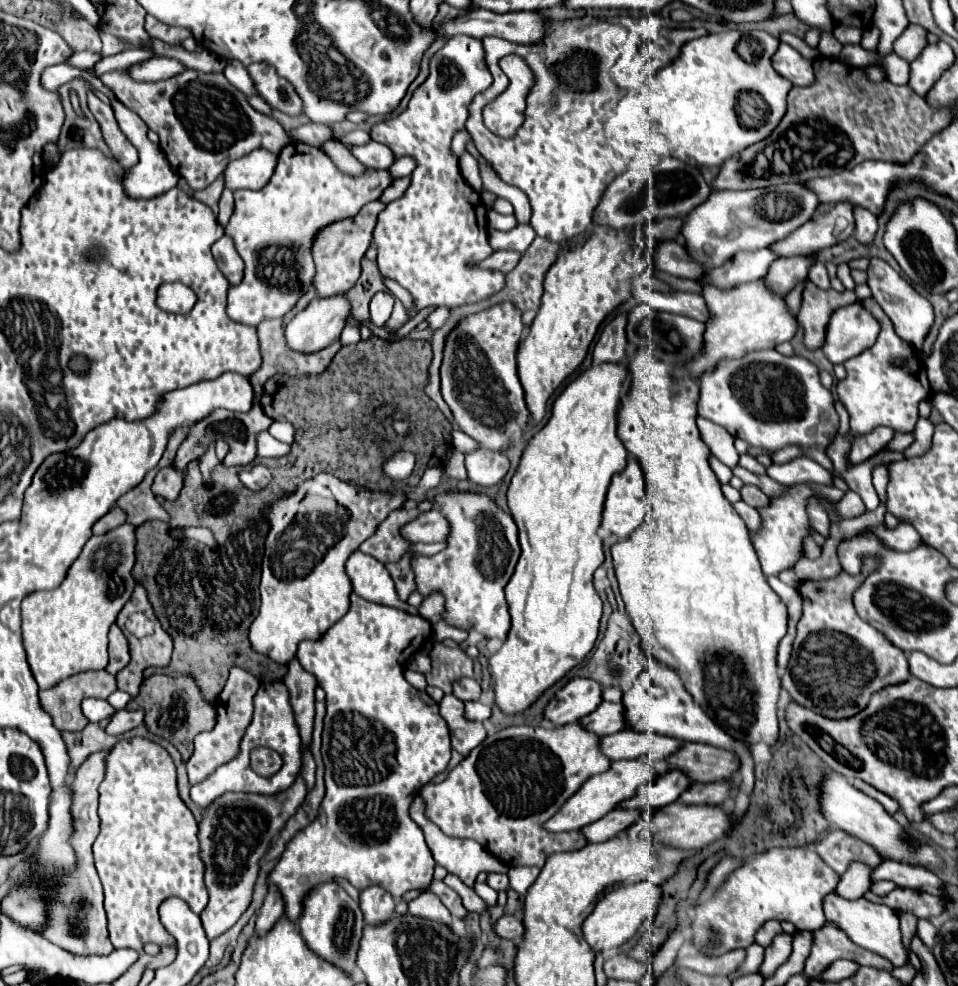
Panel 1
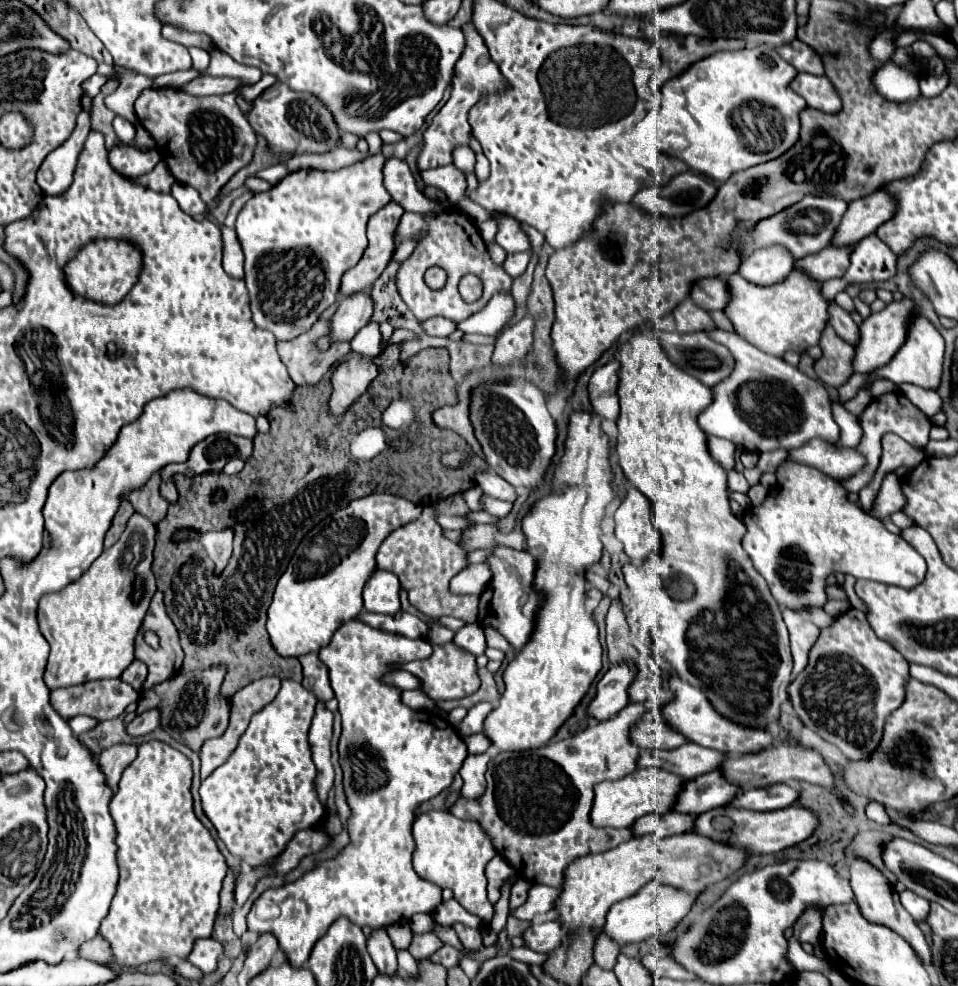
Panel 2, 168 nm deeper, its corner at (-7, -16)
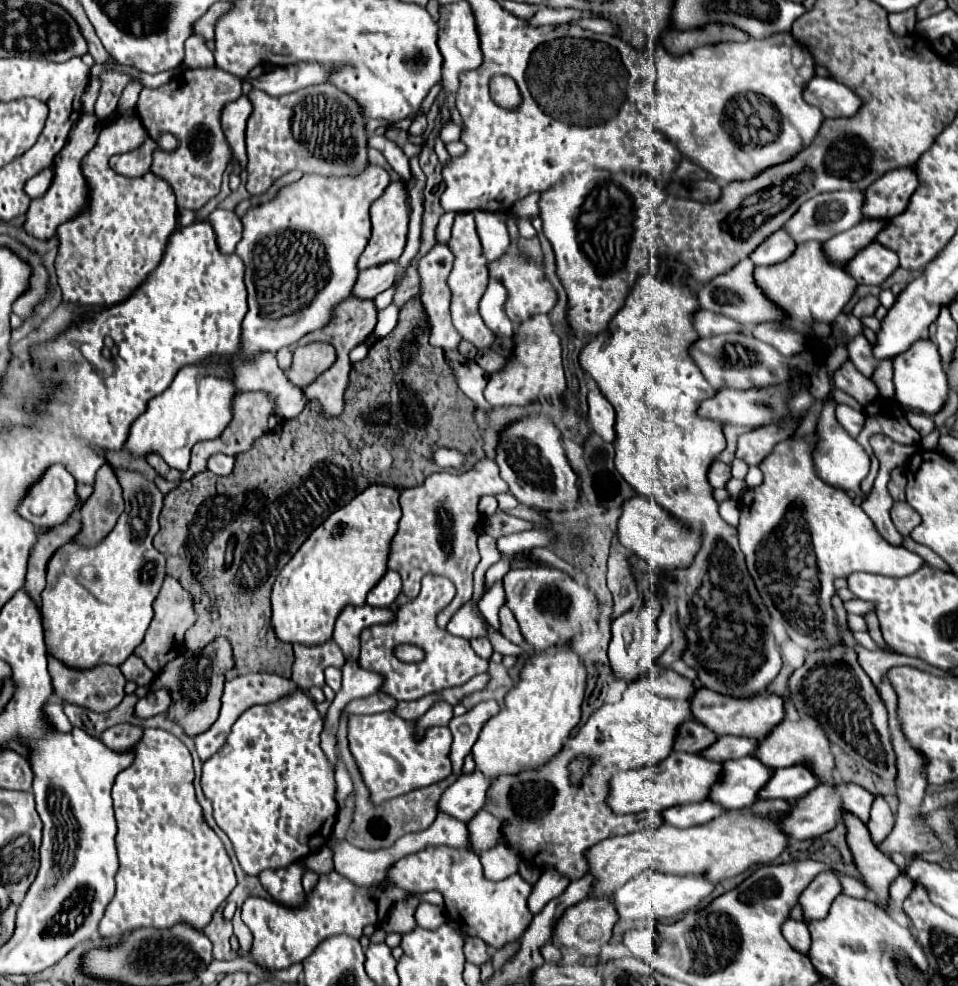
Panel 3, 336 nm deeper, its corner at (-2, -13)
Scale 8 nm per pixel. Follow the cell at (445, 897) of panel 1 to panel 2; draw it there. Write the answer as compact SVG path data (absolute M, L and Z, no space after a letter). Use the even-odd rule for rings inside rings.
M453 924L453 930L457 932L457 936L459 936L459 940L461 940L461 944L465 946L465 948L471 948L471 950L479 950L479 948L483 948L483 944L481 944L481 932L479 930L475 930L475 928L469 928L469 926L463 926L463 924Z

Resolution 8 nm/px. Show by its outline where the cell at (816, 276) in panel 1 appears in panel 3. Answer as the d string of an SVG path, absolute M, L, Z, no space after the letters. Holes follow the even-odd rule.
M858 335L854 337L850 343L848 343L848 353L850 353L850 361L854 361L856 369L860 373L864 373L868 379L872 379L874 375L874 369L876 369L876 359L872 355L872 345L868 343L868 339L864 335Z

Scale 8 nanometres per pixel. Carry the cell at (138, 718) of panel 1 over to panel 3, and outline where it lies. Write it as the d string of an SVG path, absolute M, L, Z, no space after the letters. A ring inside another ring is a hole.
M158 689L158 691L152 691L148 693L146 697L142 697L136 705L136 717L142 717L142 719L148 719L148 717L154 717L158 713L166 713L168 707L172 703L172 697L170 697L170 691L168 689Z

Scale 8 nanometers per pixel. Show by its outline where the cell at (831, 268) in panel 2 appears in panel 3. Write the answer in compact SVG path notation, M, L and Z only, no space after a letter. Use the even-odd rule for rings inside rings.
M874 219L874 221L862 221L854 229L848 229L844 233L838 233L830 241L824 243L826 253L838 261L838 263L848 263L858 251L862 251L866 245L876 241L876 235L886 227L884 219Z

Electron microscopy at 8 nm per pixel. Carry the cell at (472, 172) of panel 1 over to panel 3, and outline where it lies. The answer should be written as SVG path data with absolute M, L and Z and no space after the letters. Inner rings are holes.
M450 119L450 121L446 121L444 125L442 125L442 131L440 131L440 137L442 137L442 141L444 143L450 143L450 141L458 141L458 137L460 137L460 127Z

